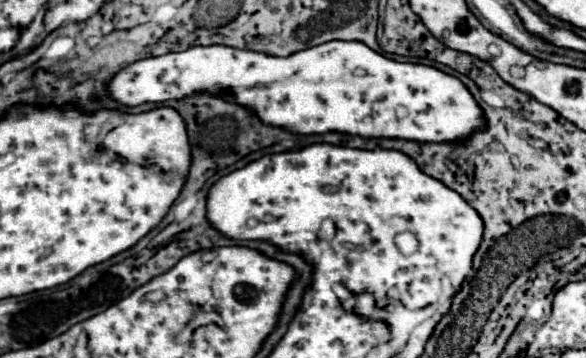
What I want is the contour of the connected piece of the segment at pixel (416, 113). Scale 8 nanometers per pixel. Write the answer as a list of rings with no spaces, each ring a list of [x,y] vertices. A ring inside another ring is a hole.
[[[328,41],[318,47],[296,51],[288,57],[234,49],[226,45],[190,47],[182,53],[150,57],[124,67],[108,81],[106,91],[114,101],[124,107],[136,107],[142,103],[164,103],[172,99],[178,101],[184,97],[210,93],[246,107],[266,125],[282,127],[300,135],[338,131],[348,135],[360,135],[364,139],[388,137],[420,143],[464,143],[474,133],[488,129],[488,121],[484,117],[482,107],[476,103],[474,95],[458,77],[420,63],[392,61],[372,51],[360,41]]]

